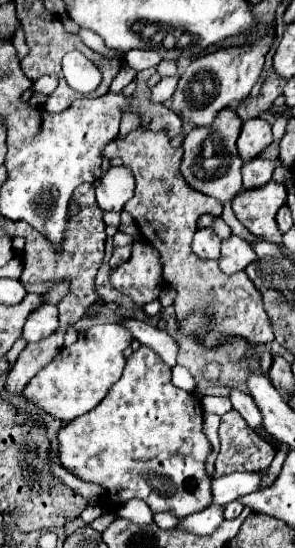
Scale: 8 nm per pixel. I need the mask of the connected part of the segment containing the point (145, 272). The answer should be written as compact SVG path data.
M144 239L132 245L132 255L122 265L110 269L110 283L120 293L128 295L136 305L146 305L158 299L164 277L158 251Z

